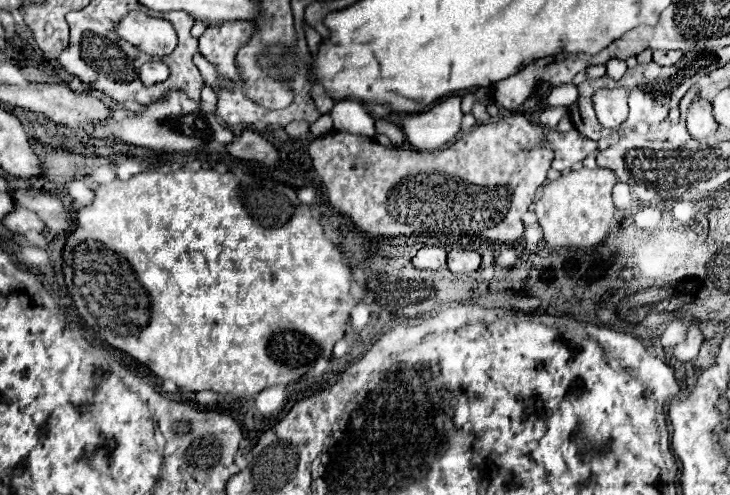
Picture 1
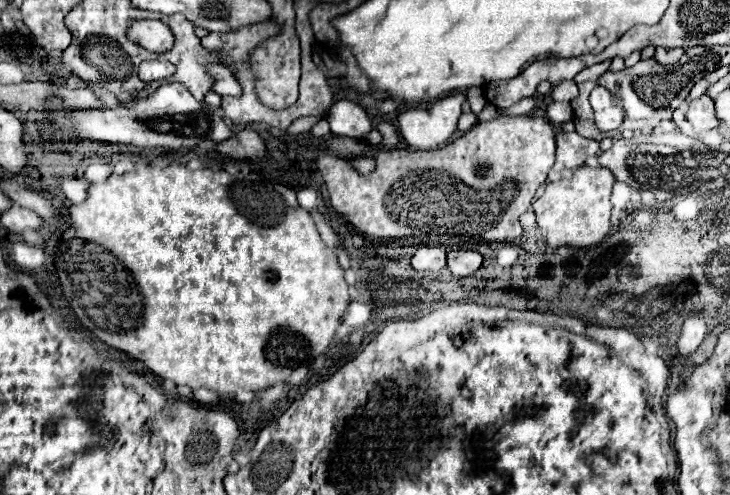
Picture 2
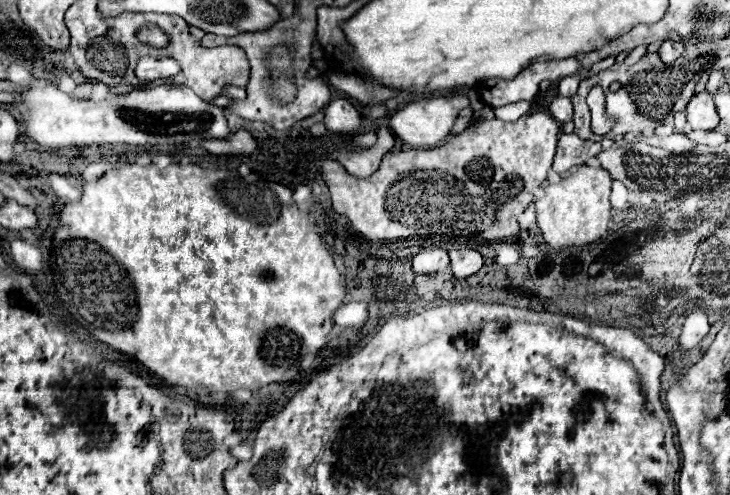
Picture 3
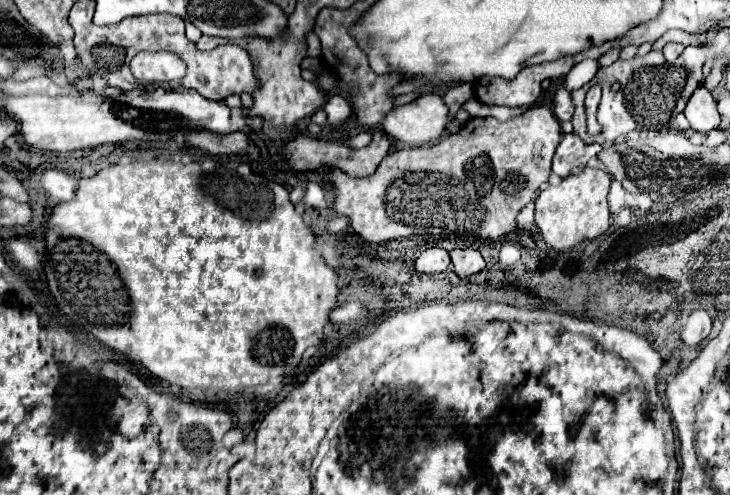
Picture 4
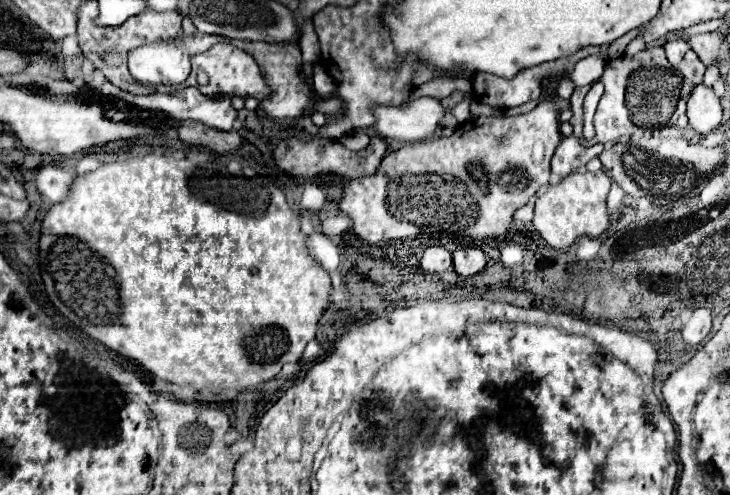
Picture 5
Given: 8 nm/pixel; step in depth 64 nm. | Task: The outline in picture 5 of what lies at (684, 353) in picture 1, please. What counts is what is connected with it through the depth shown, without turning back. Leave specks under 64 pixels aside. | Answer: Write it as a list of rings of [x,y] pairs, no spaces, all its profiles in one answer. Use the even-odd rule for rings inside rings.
[[[698,308],[698,310],[694,310],[694,314],[688,320],[688,324],[682,328],[682,338],[684,338],[686,344],[694,346],[694,344],[698,344],[698,342],[702,342],[706,338],[710,328],[712,328],[710,310]]]

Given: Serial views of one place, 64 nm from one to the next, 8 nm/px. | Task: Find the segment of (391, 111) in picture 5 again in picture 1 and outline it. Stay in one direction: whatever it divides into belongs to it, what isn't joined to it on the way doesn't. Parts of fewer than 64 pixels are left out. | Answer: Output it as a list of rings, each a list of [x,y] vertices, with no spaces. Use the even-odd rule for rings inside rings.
[[[460,98],[440,102],[428,112],[408,114],[402,120],[402,130],[406,140],[420,152],[434,152],[456,138],[460,132]]]

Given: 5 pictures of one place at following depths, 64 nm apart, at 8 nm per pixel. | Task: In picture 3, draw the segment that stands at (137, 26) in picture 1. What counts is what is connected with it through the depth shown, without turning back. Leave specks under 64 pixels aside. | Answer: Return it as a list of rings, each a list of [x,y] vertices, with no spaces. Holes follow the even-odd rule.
[[[144,26],[142,30],[138,30],[138,40],[146,42],[148,46],[162,48],[162,46],[168,46],[170,38],[162,30],[158,30],[158,26]]]

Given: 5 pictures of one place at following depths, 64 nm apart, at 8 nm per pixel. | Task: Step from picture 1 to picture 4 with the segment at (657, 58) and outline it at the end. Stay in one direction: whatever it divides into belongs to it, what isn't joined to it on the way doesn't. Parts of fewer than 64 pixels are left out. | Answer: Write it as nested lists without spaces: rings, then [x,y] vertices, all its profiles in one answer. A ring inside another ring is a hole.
[[[668,42],[668,44],[662,48],[666,62],[674,62],[674,60],[682,54],[682,50],[684,50],[684,46],[682,46],[682,44],[676,44],[676,42]]]

